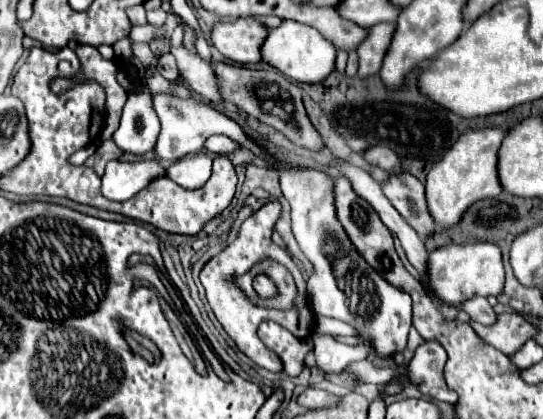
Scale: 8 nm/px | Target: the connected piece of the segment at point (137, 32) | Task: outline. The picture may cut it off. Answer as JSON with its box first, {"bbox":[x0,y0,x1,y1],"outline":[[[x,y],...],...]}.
{"bbox":[130,23,164,43],"outline":[[[146,23],[146,25],[136,25],[136,27],[132,27],[132,31],[130,31],[130,39],[132,39],[132,41],[138,41],[138,43],[150,43],[152,39],[162,41],[162,39],[164,39],[164,29],[162,29],[162,27],[154,27],[154,25],[150,25],[150,23]]]}

